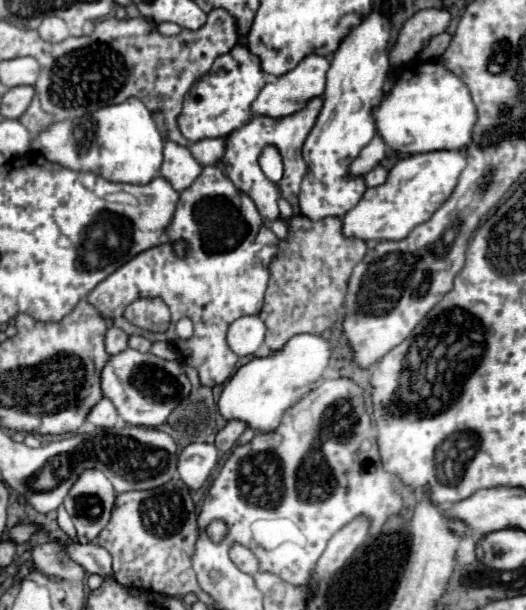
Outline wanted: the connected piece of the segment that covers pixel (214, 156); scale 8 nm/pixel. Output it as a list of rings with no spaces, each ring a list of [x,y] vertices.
[[[200,140],[190,144],[188,150],[196,156],[196,160],[200,160],[202,166],[218,164],[224,156],[224,140]]]

